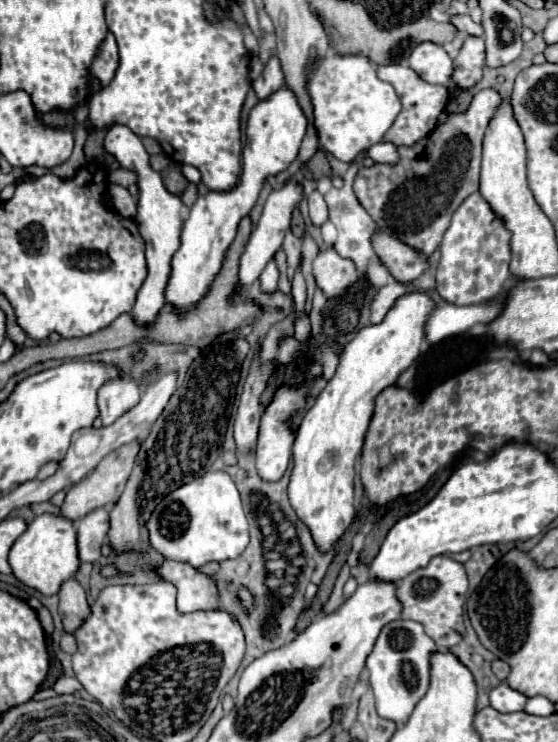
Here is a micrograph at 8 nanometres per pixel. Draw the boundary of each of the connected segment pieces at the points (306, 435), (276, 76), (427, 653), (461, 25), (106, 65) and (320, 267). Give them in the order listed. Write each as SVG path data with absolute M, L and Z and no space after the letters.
M418 292L404 294L396 302L396 306L386 314L382 324L360 328L356 332L356 336L344 346L336 374L332 376L332 380L328 380L326 388L318 394L312 408L308 408L308 412L302 418L302 424L298 428L296 442L294 442L294 468L292 468L292 476L290 476L288 496L290 496L292 508L296 510L300 520L310 528L318 548L324 552L346 532L346 528L352 524L352 520L356 516L356 510L354 510L354 476L356 476L354 462L362 450L364 434L372 419L376 396L384 388L394 386L398 376L404 370L408 370L414 364L414 360L418 358L424 322L426 322L426 316L434 308L436 306L434 306L432 298L426 294L418 294Z
M272 54L264 66L262 74L254 81L252 81L252 88L258 98L268 96L270 92L278 90L278 84L282 84L284 80L284 72L280 66L280 60L276 54Z
M394 620L386 628L382 628L372 654L366 660L366 668L370 672L370 684L376 698L376 710L382 718L396 722L396 726L404 726L414 710L414 706L422 700L430 686L430 656L436 652L436 642L426 636L422 624L412 620Z
M466 14L450 16L450 24L454 24L456 30L464 30L464 32L468 32L468 34L472 34L472 36L482 34L482 26L476 24L476 22L474 22L470 16L466 16Z
M108 32L90 64L90 74L98 76L98 80L102 80L102 86L106 86L114 78L114 68L118 68L118 46L114 34Z
M334 248L320 250L320 254L312 262L312 268L314 268L316 284L326 294L326 298L340 296L342 292L346 292L350 284L358 280L354 262L338 256Z

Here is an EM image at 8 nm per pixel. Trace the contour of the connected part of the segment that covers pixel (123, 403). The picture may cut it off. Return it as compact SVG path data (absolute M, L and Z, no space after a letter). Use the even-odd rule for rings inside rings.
M124 374L118 380L106 382L98 390L98 408L100 408L102 426L110 426L116 418L134 408L138 400L140 400L140 390L132 376Z

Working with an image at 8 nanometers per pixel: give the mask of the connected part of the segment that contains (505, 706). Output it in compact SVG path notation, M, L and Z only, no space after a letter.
M502 682L490 692L490 706L502 714L520 712L524 710L524 704L526 704L526 696L522 696L520 692L514 692L506 682Z

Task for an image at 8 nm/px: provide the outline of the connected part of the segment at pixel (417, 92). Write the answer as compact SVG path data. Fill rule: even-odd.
M388 64L388 66L378 66L376 70L378 78L392 84L400 102L402 102L402 112L398 114L398 118L394 120L394 124L390 126L390 130L382 136L382 142L392 142L396 146L402 144L414 144L414 140L420 140L422 136L426 136L428 132L432 132L436 128L438 116L444 112L446 102L448 102L448 88L446 86L436 86L436 84L428 84L426 80L422 80L412 68L402 66L402 64Z

